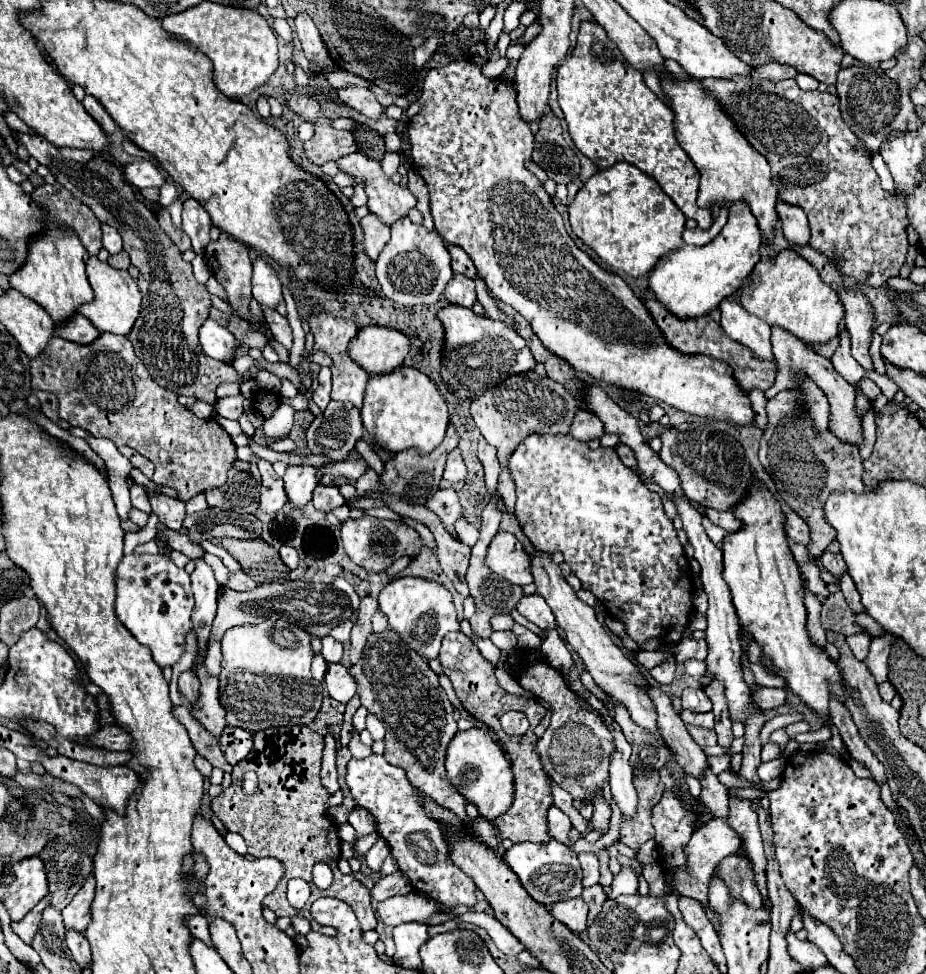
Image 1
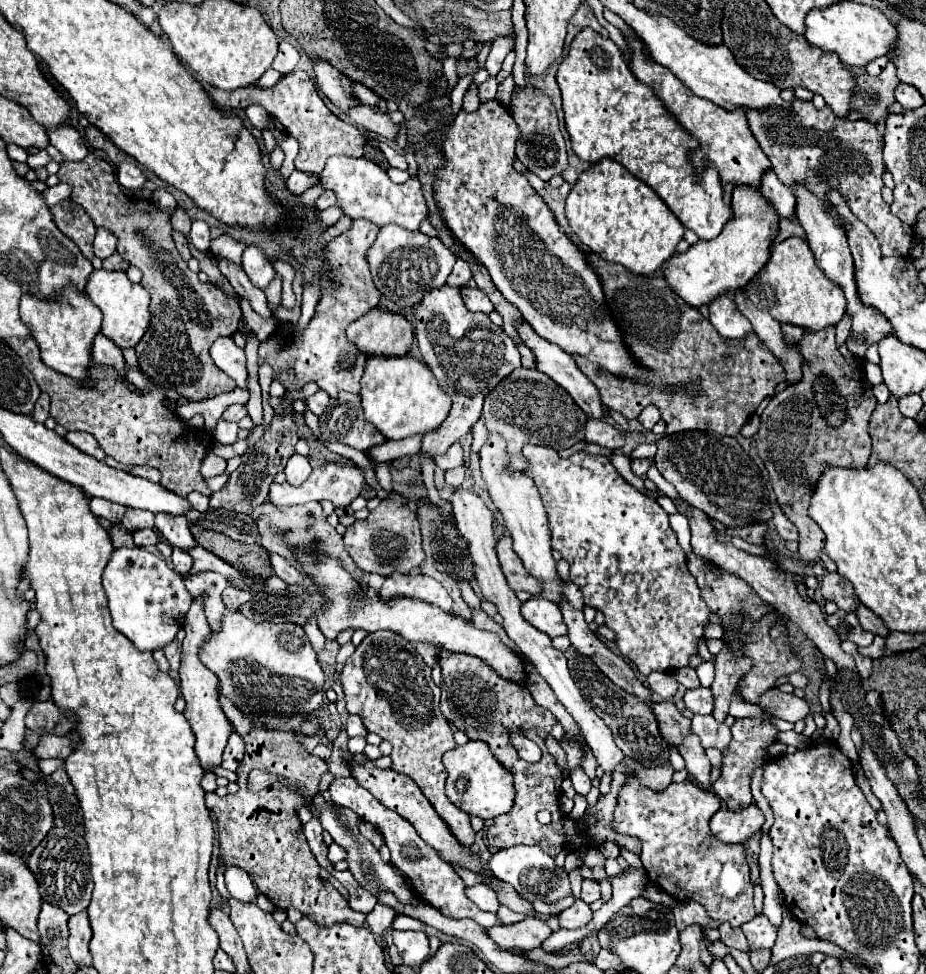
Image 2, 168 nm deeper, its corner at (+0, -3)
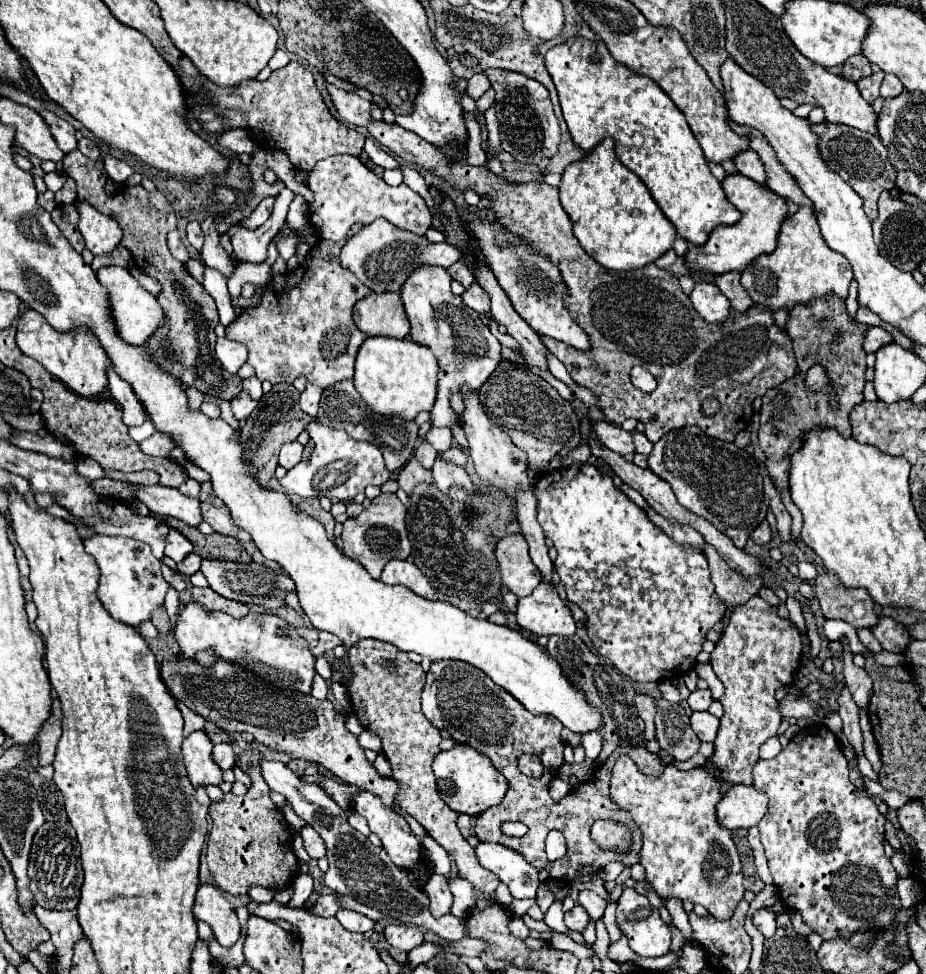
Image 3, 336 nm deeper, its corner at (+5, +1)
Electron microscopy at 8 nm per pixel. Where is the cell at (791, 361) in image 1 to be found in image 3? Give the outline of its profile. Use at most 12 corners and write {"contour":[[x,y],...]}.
{"contour":[[740,273],[716,275],[714,283],[736,311],[754,305],[740,285]]}

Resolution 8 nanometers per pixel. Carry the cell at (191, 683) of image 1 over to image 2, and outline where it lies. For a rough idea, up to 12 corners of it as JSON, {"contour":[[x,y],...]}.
{"contour":[[173,639],[163,651],[171,669],[179,669],[181,643]]}

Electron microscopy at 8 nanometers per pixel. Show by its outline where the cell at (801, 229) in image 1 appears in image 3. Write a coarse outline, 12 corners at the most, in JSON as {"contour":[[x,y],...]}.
{"contour":[[752,149],[734,157],[740,175],[766,185],[762,159]]}

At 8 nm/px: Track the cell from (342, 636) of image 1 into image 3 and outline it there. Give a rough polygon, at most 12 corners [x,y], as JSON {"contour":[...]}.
{"contour":[[320,633],[316,649],[316,657],[324,651],[340,645],[340,639],[332,633]]}

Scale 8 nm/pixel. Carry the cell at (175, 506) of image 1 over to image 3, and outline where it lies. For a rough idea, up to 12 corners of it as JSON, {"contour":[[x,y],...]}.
{"contour":[[174,527],[166,551],[176,563],[192,553],[192,543]]}

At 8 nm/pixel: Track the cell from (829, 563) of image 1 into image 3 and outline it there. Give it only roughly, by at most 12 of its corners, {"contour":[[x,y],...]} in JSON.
{"contour":[[822,571],[814,593],[828,619],[874,627],[876,605],[864,589]]}

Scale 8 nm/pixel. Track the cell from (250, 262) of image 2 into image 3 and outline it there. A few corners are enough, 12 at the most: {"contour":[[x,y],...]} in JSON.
{"contour":[[290,189],[276,195],[274,211],[254,231],[230,227],[240,263],[262,263],[270,239],[286,221],[294,199]]}

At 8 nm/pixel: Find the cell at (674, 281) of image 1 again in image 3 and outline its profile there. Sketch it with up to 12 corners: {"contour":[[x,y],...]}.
{"contour":[[726,175],[742,213],[690,245],[692,273],[742,273],[774,251],[786,201],[766,185]]}

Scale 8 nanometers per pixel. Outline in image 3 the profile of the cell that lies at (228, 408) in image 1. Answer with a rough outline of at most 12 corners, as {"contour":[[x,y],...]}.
{"contour":[[248,393],[230,401],[234,417],[246,419],[254,411],[256,401]]}

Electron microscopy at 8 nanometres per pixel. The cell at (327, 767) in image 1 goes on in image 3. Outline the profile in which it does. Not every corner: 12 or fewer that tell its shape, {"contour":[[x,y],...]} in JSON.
{"contour":[[322,895],[310,909],[320,917],[334,917],[342,909],[336,895]]}

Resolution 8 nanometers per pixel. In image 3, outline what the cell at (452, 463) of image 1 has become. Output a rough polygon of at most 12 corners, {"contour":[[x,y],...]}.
{"contour":[[432,427],[426,441],[444,453],[452,447],[450,429]]}

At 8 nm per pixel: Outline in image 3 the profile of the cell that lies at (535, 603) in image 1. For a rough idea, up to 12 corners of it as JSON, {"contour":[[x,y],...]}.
{"contour":[[540,583],[518,599],[516,621],[534,635],[574,635],[572,611]]}

